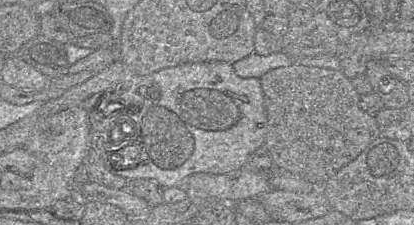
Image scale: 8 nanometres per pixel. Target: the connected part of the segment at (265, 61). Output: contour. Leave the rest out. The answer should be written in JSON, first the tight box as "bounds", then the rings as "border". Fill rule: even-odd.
{"bounds":[232,52,293,78],"border":[[[255,52],[232,64],[234,72],[240,78],[260,78],[266,72],[293,64],[293,59],[284,52],[259,55]]]}

